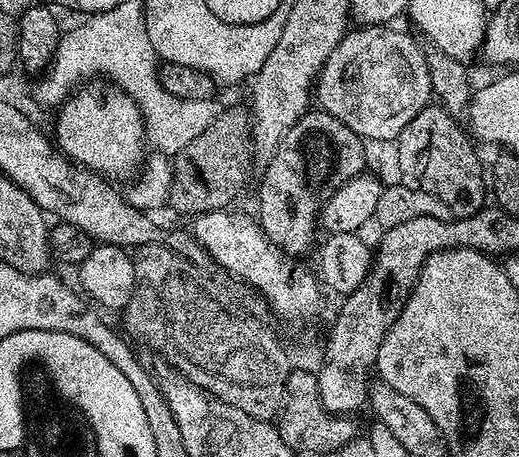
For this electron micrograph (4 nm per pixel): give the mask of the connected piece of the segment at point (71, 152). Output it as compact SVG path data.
M85 83L56 110L55 144L70 161L106 178L129 177L140 170L146 156L145 118L123 90L112 83Z

